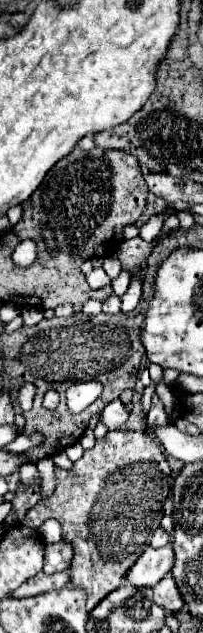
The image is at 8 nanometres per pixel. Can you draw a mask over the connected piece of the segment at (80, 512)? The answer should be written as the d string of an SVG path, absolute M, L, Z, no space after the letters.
M106 432L104 438L96 440L94 448L84 450L72 470L56 468L54 494L26 514L22 524L28 528L40 528L48 518L60 522L62 538L72 542L76 552L70 564L70 582L86 592L88 612L122 584L128 568L148 548L152 532L164 516L170 474L164 450L160 450L160 442L150 432Z

